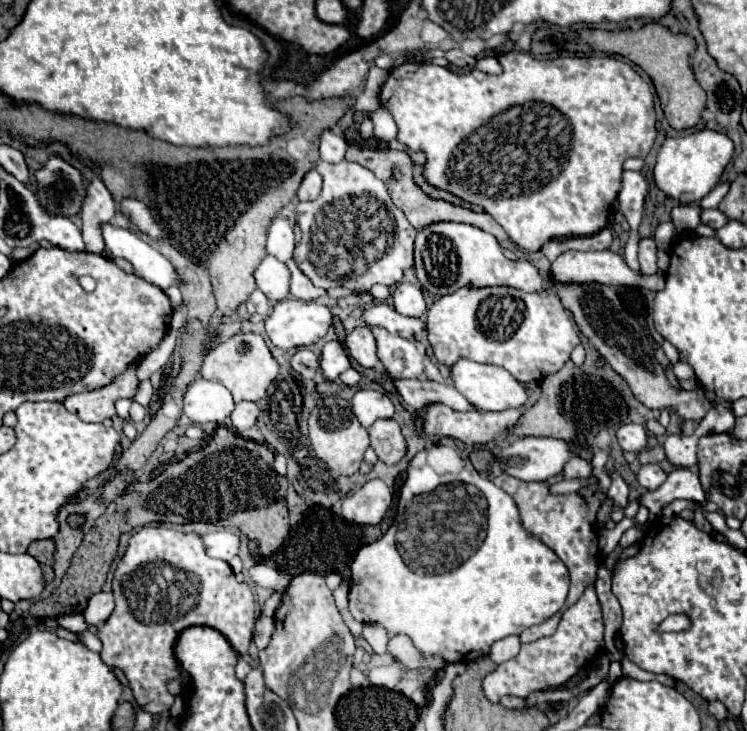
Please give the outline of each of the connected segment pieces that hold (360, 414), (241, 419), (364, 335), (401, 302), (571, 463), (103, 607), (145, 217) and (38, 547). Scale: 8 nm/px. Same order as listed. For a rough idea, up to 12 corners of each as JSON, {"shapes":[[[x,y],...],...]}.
{"shapes":[[[358,390],[352,412],[364,428],[392,418],[394,404],[376,390]],[[238,402],[230,414],[234,430],[252,428],[260,408],[256,402]],[[368,326],[346,332],[348,356],[364,368],[378,366],[376,340]],[[398,284],[394,308],[402,316],[422,316],[428,308],[422,288]],[[570,458],[562,470],[566,480],[588,478],[592,466]],[[98,592],[88,600],[84,618],[100,626],[114,610],[112,592]],[[128,198],[118,210],[142,232],[164,238],[162,228],[152,220],[142,202]],[[36,540],[32,554],[46,576],[54,576],[54,540]]]}

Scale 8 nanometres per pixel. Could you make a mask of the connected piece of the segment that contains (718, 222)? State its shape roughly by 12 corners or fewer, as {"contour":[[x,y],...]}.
{"contour":[[704,210],[702,222],[714,230],[722,228],[728,222],[724,212]]}

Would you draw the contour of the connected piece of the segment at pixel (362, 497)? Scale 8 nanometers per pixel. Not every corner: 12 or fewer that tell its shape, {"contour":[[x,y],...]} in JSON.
{"contour":[[368,480],[342,502],[354,524],[378,524],[392,504],[382,480]]}

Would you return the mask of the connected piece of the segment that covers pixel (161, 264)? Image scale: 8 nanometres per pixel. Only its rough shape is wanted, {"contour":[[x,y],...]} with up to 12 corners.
{"contour":[[104,222],[110,258],[128,260],[140,278],[166,290],[172,264],[128,228]]}

